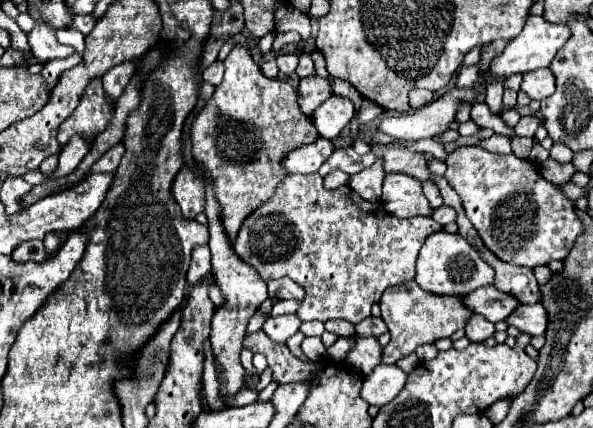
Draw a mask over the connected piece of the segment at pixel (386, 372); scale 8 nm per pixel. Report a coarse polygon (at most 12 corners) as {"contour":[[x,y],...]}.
{"contour":[[376,366],[364,378],[362,398],[392,402],[406,384],[398,366]]}

